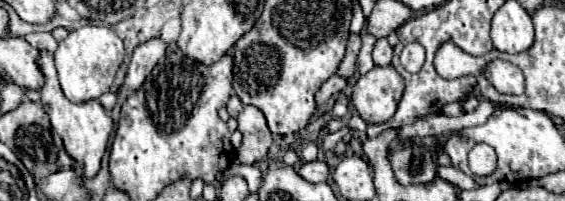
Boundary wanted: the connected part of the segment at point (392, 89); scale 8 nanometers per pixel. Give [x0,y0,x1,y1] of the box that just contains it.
[351,66,401,124]

